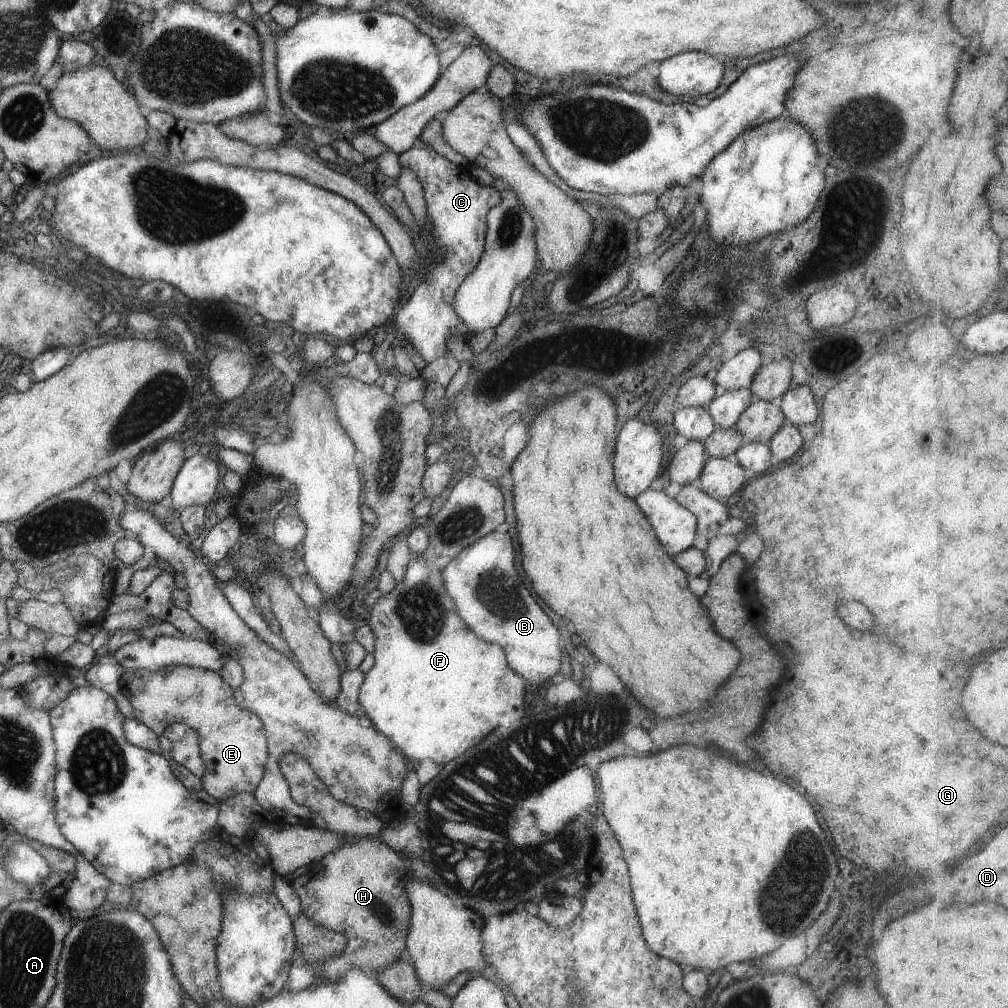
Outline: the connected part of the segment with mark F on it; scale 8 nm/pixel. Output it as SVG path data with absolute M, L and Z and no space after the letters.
M410 554L403 579L395 582L395 586L391 591L383 593L375 600L371 606L371 610L369 610L369 620L367 622L373 633L374 647L372 648L372 655L374 656L374 663L367 670L367 674L364 674L363 682L359 686L358 703L363 708L363 712L365 712L367 723L373 726L374 730L379 732L381 736L385 736L389 740L389 744L393 744L393 748L397 748L405 760L412 762L414 760L421 761L429 758L435 764L447 764L449 760L457 758L467 748L471 748L477 742L481 742L495 726L499 726L503 722L509 724L509 722L515 722L515 720L521 718L521 714L523 714L523 702L521 702L521 698L523 698L523 686L525 686L523 678L517 678L513 674L513 670L507 664L503 648L500 648L496 644L480 640L479 637L475 636L463 624L463 621L460 620L457 612L455 612L453 600L447 596L447 592L443 588L441 570L429 570L424 554Z

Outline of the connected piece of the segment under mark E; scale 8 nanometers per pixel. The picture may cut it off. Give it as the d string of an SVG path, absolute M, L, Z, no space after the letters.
M165 666L155 672L141 668L123 672L118 682L121 684L121 693L131 705L135 719L152 730L157 737L163 734L166 726L173 723L187 724L195 730L205 766L205 772L200 778L200 788L205 789L207 794L222 801L234 794L252 793L255 790L267 762L267 732L255 712L237 706L233 689L216 672L191 666Z

